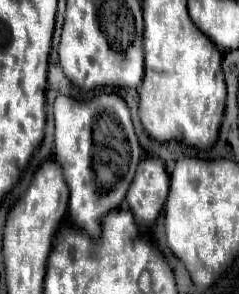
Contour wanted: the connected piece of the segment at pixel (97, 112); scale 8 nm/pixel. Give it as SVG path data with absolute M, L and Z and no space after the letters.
M99 94L87 102L69 96L55 100L55 160L63 166L71 192L69 216L89 236L97 238L105 212L123 204L141 154L129 106L121 96Z

